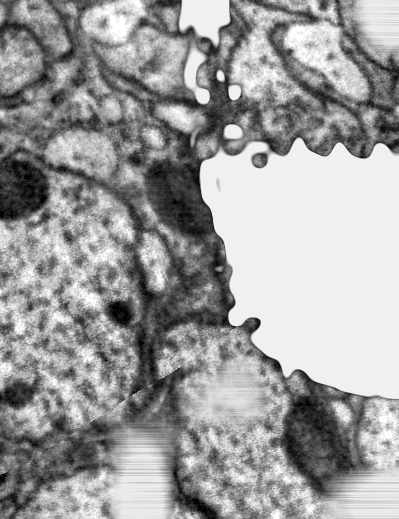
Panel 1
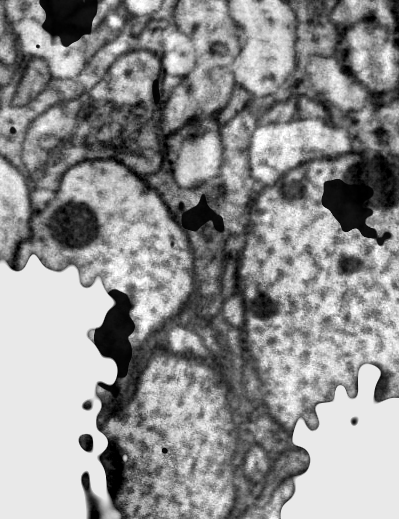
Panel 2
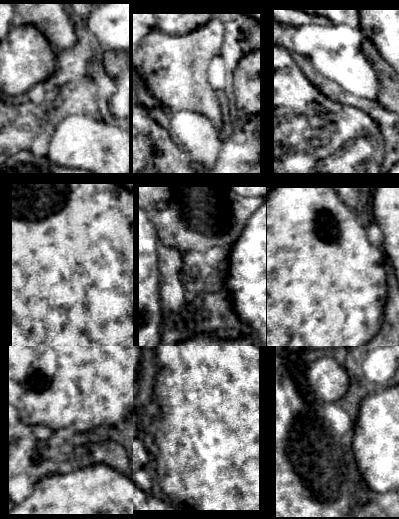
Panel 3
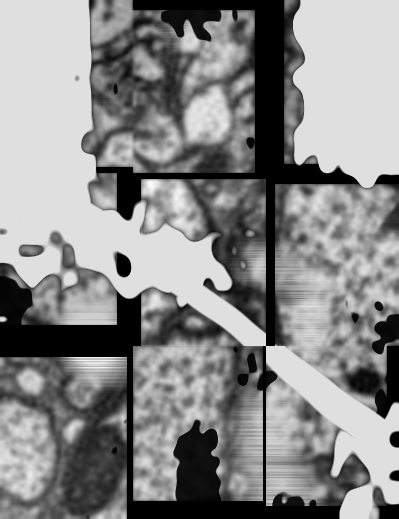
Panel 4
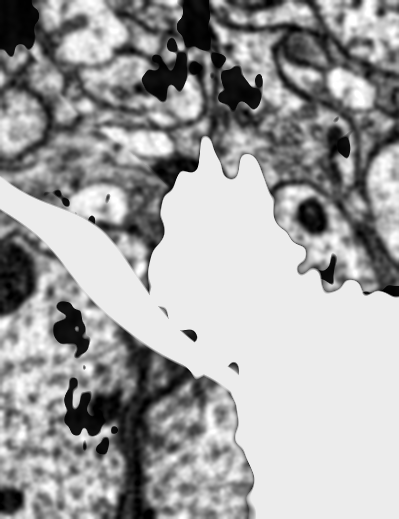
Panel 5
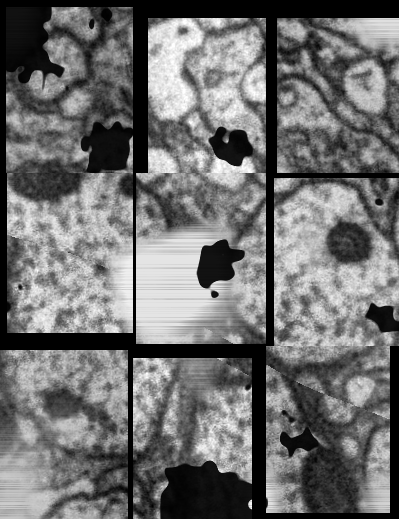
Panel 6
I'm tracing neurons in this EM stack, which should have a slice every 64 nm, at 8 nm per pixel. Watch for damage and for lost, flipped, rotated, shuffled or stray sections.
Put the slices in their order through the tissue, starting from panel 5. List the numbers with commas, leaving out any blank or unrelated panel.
5, 1, 3, 4, 6, 2

